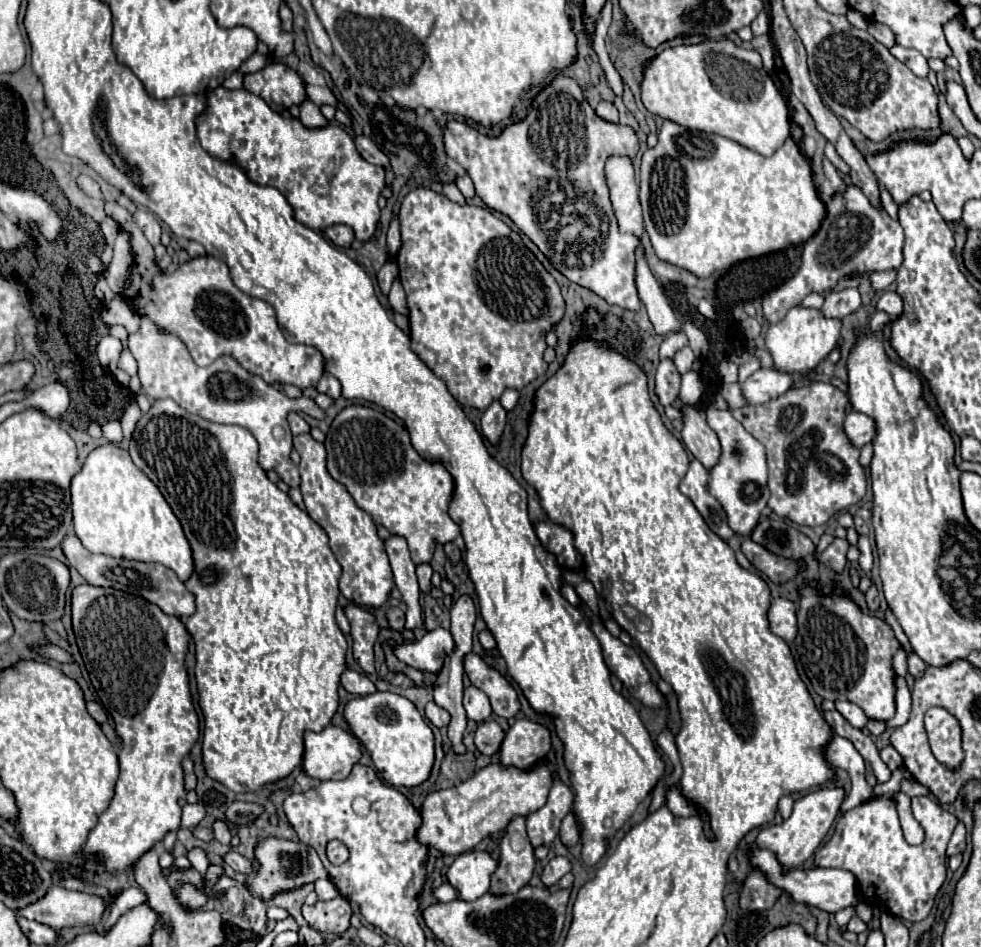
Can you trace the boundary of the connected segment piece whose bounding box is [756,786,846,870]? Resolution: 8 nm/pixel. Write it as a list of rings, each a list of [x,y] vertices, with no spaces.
[[[838,786],[836,788],[818,788],[814,792],[804,794],[800,800],[794,802],[794,810],[788,820],[784,820],[778,826],[766,826],[760,830],[756,844],[760,848],[768,848],[768,850],[776,852],[782,868],[786,868],[786,870],[802,866],[804,860],[808,860],[816,852],[820,842],[828,834],[830,826],[834,824],[834,820],[838,816],[838,810],[844,802],[844,796],[846,796],[844,788],[838,788]]]

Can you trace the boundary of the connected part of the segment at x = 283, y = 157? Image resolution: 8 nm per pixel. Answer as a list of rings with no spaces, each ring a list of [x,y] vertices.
[[[216,88],[206,94],[208,106],[198,118],[198,140],[206,152],[220,160],[236,160],[256,184],[266,184],[278,188],[294,208],[298,222],[312,230],[326,230],[332,224],[346,224],[354,230],[356,240],[366,242],[380,220],[378,196],[384,188],[384,168],[368,164],[358,152],[348,136],[348,132],[338,124],[328,124],[324,128],[306,128],[296,118],[284,118],[274,112],[264,98],[250,94],[248,90],[226,90]]]

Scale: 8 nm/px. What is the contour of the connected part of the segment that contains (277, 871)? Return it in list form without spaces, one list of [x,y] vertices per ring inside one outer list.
[[[264,838],[256,846],[256,860],[260,864],[256,878],[246,886],[254,896],[260,900],[268,900],[272,894],[280,890],[298,888],[306,882],[316,882],[318,878],[328,878],[326,868],[322,866],[314,848],[306,846],[304,842],[290,842],[280,838]]]

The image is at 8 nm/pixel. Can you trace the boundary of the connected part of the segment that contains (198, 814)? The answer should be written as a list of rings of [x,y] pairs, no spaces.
[[[199,803],[186,804],[182,808],[182,816],[179,831],[189,831],[192,834],[192,830],[200,821],[206,816],[205,808]]]

